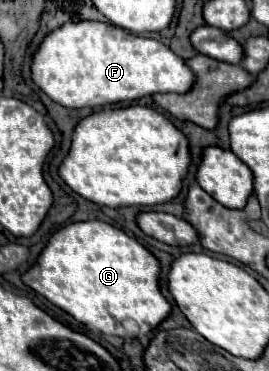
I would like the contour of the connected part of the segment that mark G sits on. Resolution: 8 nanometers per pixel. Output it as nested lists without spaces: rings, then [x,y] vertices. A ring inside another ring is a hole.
[[[99,220],[73,222],[57,230],[37,256],[35,264],[21,276],[21,280],[47,302],[67,312],[77,324],[85,326],[89,332],[99,332],[105,336],[145,336],[171,310],[171,304],[159,292],[159,262],[155,260],[155,256],[145,250],[137,240],[129,238],[123,230]]]

